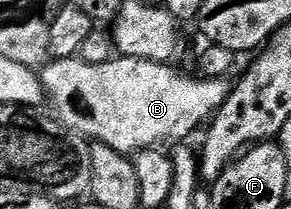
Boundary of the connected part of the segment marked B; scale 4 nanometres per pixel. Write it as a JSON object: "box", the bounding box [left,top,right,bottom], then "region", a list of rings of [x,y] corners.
{"box":[40,57,231,157],"region":[[[75,57],[47,62],[41,68],[40,78],[49,106],[54,106],[53,114],[64,126],[71,127],[87,140],[103,143],[130,157],[143,147],[158,147],[164,139],[185,140],[182,138],[192,134],[198,126],[201,128],[230,96],[231,84],[225,78],[193,79],[190,75],[177,75],[172,68],[170,63],[147,59],[114,57],[111,63],[85,63],[82,57]]]}

